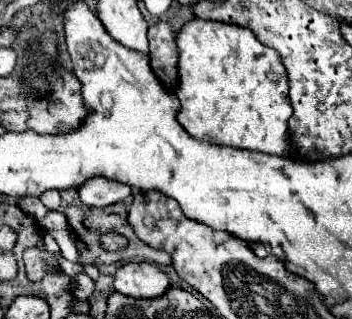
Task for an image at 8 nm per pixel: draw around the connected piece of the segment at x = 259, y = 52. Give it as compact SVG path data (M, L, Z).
M191 18L189 22L185 22L183 28L177 32L175 40L179 48L177 62L179 74L177 96L181 102L181 108L177 112L179 124L189 134L205 142L287 156L289 154L287 120L291 116L291 102L287 96L289 80L281 56L273 48L263 46L249 28L201 18Z

